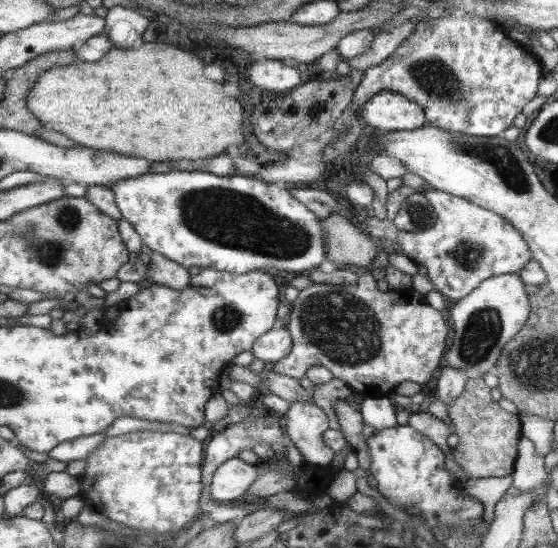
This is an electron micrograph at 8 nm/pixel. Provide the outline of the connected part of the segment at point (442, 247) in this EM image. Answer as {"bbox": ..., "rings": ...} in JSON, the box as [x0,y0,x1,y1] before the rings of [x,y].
{"bbox":[365,189,533,302],"rings":[[[422,189],[423,196],[435,210],[436,221],[422,233],[406,233],[396,229],[392,220],[376,219],[369,214],[365,219],[365,231],[372,237],[387,237],[396,241],[401,253],[412,259],[442,296],[455,302],[466,297],[488,278],[507,273],[517,273],[533,256],[522,234],[500,214],[484,209],[454,194]]]}

